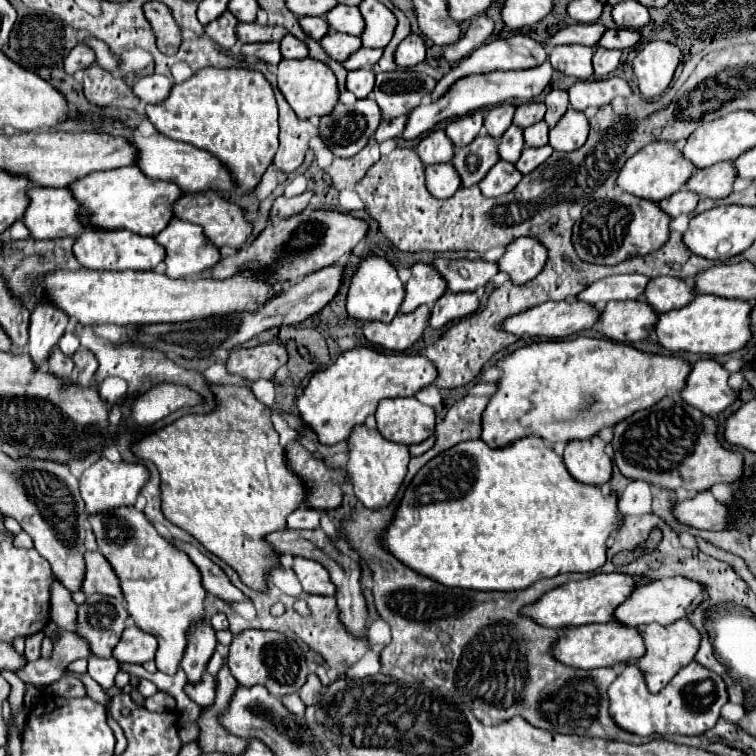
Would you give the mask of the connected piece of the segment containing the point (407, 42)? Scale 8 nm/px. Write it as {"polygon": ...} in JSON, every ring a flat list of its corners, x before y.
{"polygon":[[410,33,398,47,394,53,394,61,400,67,414,67,418,63,422,63,426,57,426,49,424,49,424,41,422,37]]}

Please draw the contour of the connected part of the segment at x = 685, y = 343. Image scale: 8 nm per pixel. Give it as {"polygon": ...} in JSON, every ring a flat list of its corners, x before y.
{"polygon":[[696,295,694,301,682,309,672,309,658,317,652,339,670,353,688,351,710,357,736,353,752,335,748,325,748,305,748,301,732,301,716,295]]}

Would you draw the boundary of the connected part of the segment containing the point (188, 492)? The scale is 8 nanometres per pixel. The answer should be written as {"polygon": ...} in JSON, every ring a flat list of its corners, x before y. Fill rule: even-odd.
{"polygon":[[208,383,208,387,216,397,216,409,212,413,184,415,158,431,146,433,140,441,132,443,130,449,138,459,152,461,160,471,164,517,230,565,244,585,266,589,266,571,278,565,278,553,272,553,272,549,264,545,264,533,286,527,286,517,304,501,304,489,300,489,300,481,284,469,284,449,272,427,270,409,254,397,252,389,224,383]]}

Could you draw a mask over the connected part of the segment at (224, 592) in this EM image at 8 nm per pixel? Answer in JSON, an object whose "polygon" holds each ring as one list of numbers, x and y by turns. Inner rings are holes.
{"polygon":[[170,539,170,543,172,543,178,551,186,553,186,555,190,557,190,561,198,567,200,575,204,577,204,583,202,583,202,585,204,585,204,589,206,589,208,593,212,593,212,595,216,595,216,597,220,597,220,599,224,599,224,601,228,601,228,603,248,601,248,597,244,597,244,593,240,593,240,589,236,589,236,587,228,581,226,573,224,573,216,563,212,563,204,553,200,553,196,547,192,547,190,543,174,541,174,539]]}

